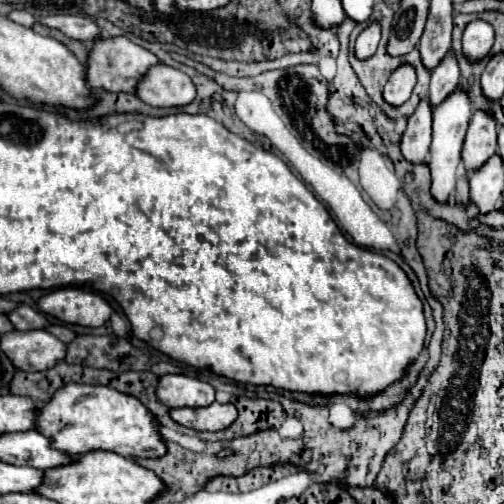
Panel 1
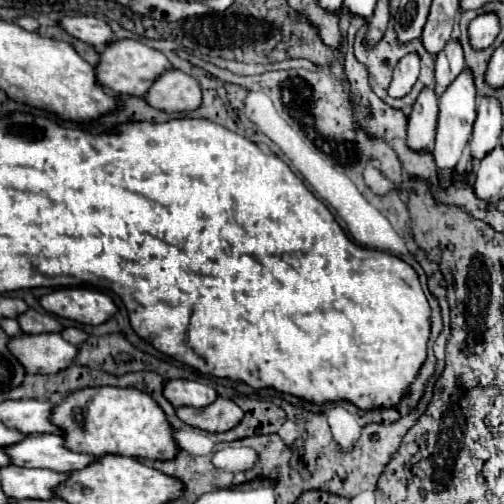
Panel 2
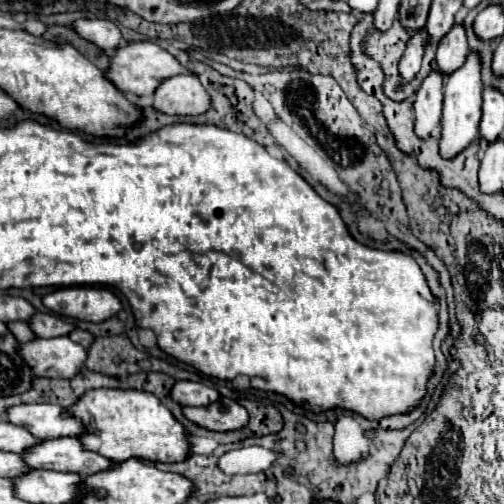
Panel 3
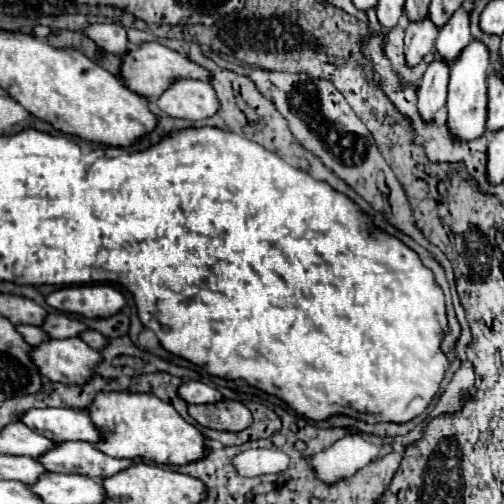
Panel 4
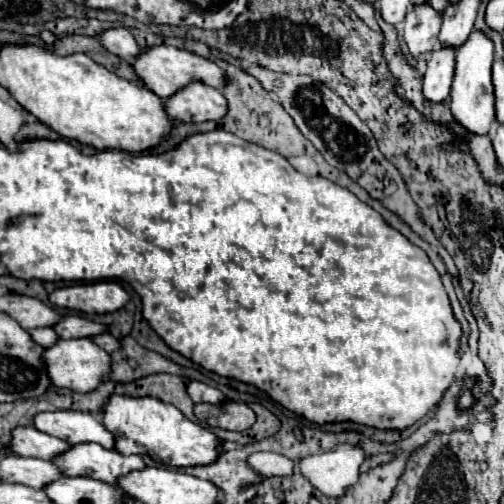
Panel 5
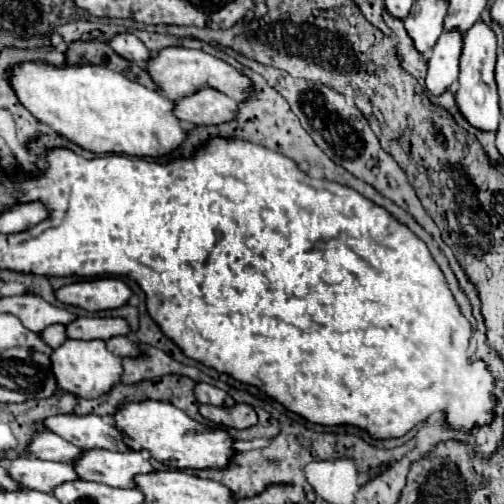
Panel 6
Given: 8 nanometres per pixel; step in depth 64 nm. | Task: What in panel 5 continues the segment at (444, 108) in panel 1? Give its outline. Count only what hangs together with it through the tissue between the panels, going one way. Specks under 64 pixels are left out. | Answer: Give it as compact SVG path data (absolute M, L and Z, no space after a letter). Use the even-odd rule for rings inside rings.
M472 30L468 40L456 52L456 76L450 94L450 108L454 118L474 134L488 134L488 130L496 124L492 60L494 60L494 44L480 30Z

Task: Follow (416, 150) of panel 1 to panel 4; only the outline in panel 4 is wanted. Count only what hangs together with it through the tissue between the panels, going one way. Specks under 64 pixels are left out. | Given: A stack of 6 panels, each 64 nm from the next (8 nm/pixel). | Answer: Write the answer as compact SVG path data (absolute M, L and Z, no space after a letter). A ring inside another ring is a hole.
M434 58L428 64L418 88L418 108L426 122L434 120L436 112L446 104L448 78L450 78L450 64L442 58Z

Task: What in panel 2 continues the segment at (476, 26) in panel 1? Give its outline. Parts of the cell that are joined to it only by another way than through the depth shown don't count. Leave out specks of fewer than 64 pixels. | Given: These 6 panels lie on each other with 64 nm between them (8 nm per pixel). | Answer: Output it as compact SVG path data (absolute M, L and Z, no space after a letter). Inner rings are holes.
M480 14L470 22L470 42L474 48L488 48L500 32L500 20L496 14Z

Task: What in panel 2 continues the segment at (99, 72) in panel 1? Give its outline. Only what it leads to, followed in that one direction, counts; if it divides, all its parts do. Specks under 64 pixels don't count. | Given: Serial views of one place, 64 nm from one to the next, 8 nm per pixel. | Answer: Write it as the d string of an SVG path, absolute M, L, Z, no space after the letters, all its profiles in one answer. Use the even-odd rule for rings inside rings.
M116 40L112 44L108 44L108 48L100 54L100 64L96 68L96 76L98 82L108 88L114 90L116 94L122 96L140 96L144 98L148 94L148 88L168 70L172 70L174 66L170 64L170 60L156 48L150 48L138 40Z

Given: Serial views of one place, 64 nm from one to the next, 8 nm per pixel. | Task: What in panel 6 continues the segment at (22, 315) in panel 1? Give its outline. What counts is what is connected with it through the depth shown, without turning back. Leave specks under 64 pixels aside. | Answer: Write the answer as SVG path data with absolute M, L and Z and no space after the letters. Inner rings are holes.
M78 318L66 328L70 338L80 340L110 340L114 336L130 334L130 326L124 318Z

